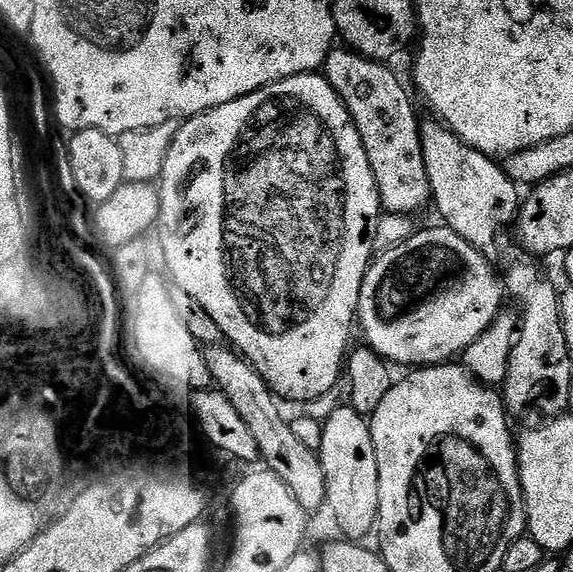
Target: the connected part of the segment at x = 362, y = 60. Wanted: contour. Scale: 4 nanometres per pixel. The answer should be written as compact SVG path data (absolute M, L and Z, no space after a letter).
M335 48L326 57L324 77L332 84L342 103L348 108L352 120L356 124L356 132L360 132L360 140L364 144L364 152L368 152L368 164L372 164L372 176L376 176L376 188L380 192L383 211L392 214L415 216L432 202L428 172L424 168L424 152L422 151L422 127L420 117L414 111L414 102L410 99L411 91L402 87L402 82L390 71L385 62L377 62L356 54L349 48Z

